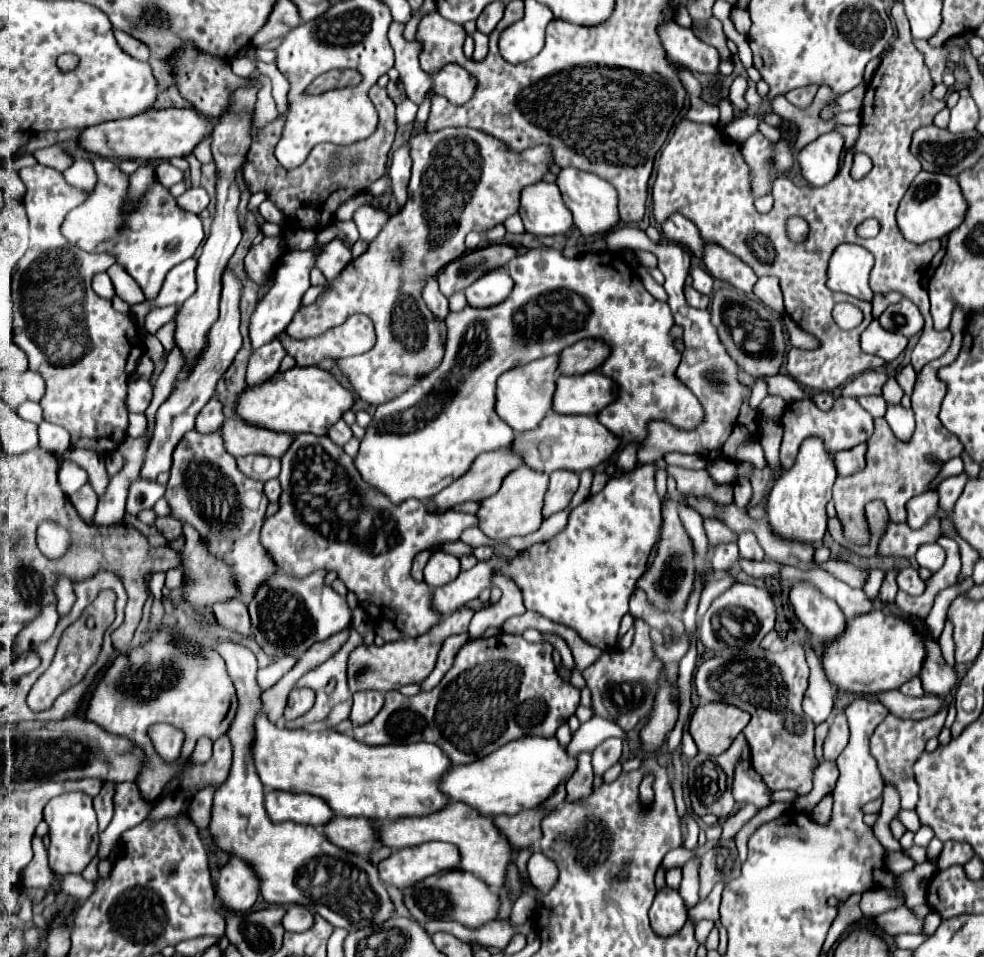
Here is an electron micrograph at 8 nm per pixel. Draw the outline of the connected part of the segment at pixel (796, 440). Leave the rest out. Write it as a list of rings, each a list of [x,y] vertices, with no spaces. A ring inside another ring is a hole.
[[[837,397],[831,411],[821,411],[811,401],[789,403],[785,407],[783,417],[781,417],[781,425],[785,429],[785,435],[783,435],[783,441],[781,441],[781,465],[785,469],[789,469],[795,463],[799,445],[809,435],[817,435],[817,437],[825,439],[825,445],[829,447],[831,453],[851,449],[859,443],[865,443],[865,439],[869,439],[873,435],[873,417],[869,413],[865,413],[863,407],[851,397]]]

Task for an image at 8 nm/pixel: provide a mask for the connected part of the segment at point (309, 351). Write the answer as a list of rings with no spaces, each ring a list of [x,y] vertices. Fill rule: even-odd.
[[[355,314],[349,321],[345,321],[341,327],[335,327],[333,331],[317,337],[317,339],[293,339],[285,333],[279,335],[279,341],[283,343],[285,351],[295,357],[297,365],[315,365],[317,361],[329,357],[349,357],[365,353],[375,343],[375,329],[373,321],[363,314]]]

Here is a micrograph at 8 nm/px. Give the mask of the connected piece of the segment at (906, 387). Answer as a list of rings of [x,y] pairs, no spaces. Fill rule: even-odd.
[[[908,364],[903,369],[901,369],[895,376],[895,379],[904,393],[908,395],[912,394],[916,381],[916,372],[914,371],[911,364]]]

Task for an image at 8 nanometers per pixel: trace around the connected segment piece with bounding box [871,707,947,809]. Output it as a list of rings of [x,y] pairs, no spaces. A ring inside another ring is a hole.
[[[947,707],[941,713],[921,721],[905,721],[905,719],[897,719],[895,715],[887,715],[887,719],[877,727],[877,731],[871,737],[871,755],[875,757],[885,783],[891,783],[899,789],[901,809],[915,809],[917,805],[919,785],[913,775],[913,765],[919,759],[919,755],[925,751],[925,743],[941,733],[945,717],[947,717]]]

